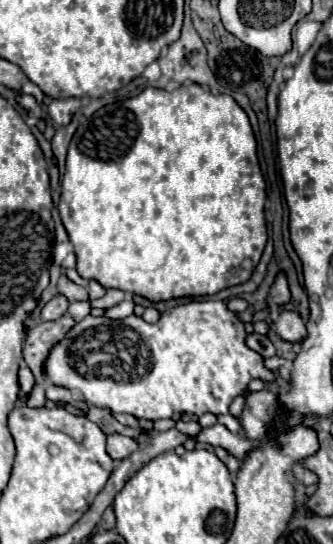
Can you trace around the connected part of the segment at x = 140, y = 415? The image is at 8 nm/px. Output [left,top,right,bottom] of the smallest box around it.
[44,301,276,421]

